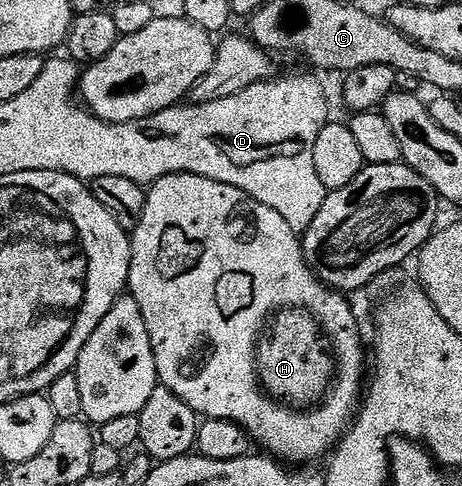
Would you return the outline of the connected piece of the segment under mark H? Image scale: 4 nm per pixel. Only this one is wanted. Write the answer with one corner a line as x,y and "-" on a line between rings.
170,174
150,183
145,216
141,216
141,224
137,224
130,239
129,294
137,300
141,316
145,316
145,328
149,328
149,340
153,344
153,356
161,385
169,388
169,392
181,396
181,400
185,400
185,404
189,404
189,408
193,408
193,412
204,419
220,418
236,422
245,428
256,447
262,448
270,457
284,464
315,464
322,454
330,455
352,425
361,406
361,395
365,390
363,338
359,335
355,310
347,303
348,295
332,290
311,271
297,231
289,228
289,224
285,224
285,219
273,212
273,208
265,208
265,204
241,192
241,188
233,188
229,184
221,184
196,174

